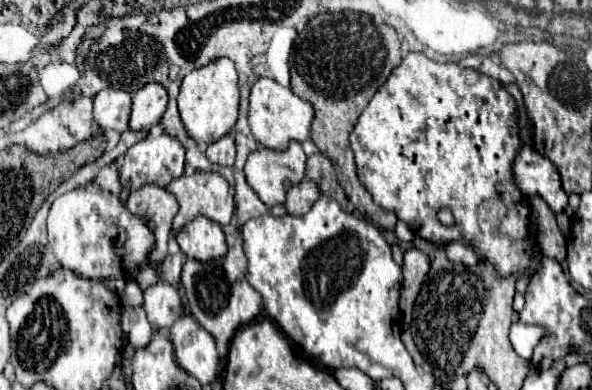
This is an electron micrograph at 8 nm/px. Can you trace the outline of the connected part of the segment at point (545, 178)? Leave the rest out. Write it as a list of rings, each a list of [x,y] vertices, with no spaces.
[[[522,146],[514,160],[514,180],[524,196],[528,196],[528,180],[538,180],[538,196],[554,212],[562,212],[568,204],[556,166],[530,146]]]

